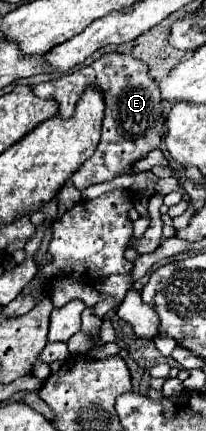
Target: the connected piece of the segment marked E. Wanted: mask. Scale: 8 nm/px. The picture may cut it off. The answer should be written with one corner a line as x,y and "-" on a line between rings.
108,53
102,59
94,61
88,67
78,69
76,73
62,75
56,81
40,83
32,91
40,99
54,99
60,105
58,115
66,119
66,115
74,113
76,103
80,101
82,93
86,87
96,87
104,95
104,123
102,123
102,139
92,155
80,171
72,175
72,183
78,191
94,185
94,183
104,183
110,181
122,173
128,173
132,163
136,159
144,159
150,151
162,147
164,139
164,105
160,97
160,89
156,81
148,75
148,65
132,55
122,55
122,53

